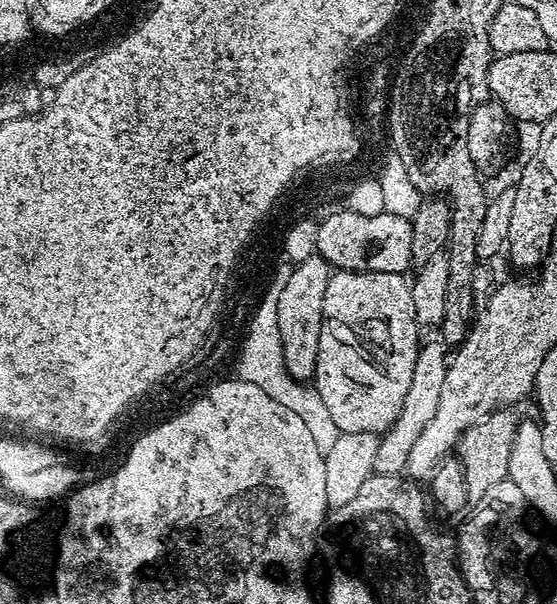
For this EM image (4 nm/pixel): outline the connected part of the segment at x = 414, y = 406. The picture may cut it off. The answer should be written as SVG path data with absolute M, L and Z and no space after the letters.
M441 338L426 340L419 346L416 363L413 364L412 380L404 397L400 415L379 438L372 470L374 473L399 474L407 463L410 451L420 431L432 419L439 400L439 390L444 380L448 362L448 347Z

